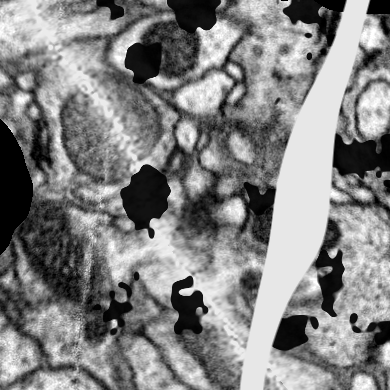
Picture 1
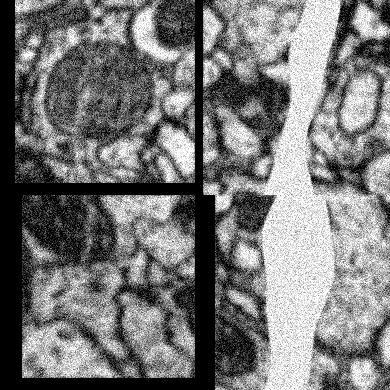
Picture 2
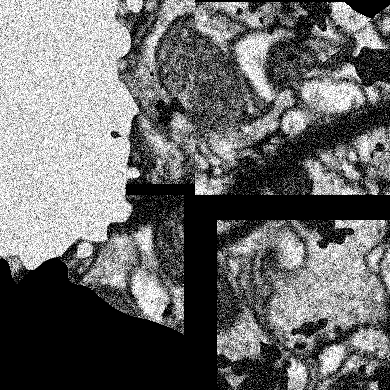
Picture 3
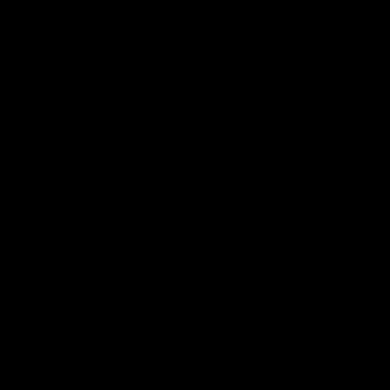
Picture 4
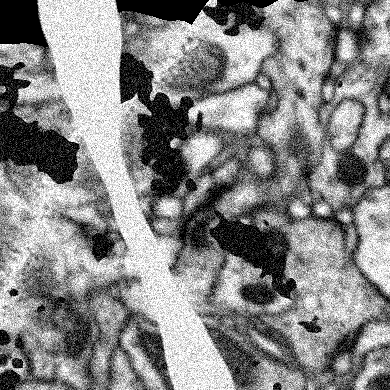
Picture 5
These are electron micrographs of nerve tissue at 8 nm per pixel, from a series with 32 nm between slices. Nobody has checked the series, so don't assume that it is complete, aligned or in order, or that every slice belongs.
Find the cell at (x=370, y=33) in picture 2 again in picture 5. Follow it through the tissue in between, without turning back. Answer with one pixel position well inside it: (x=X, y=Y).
(x=347, y=42)

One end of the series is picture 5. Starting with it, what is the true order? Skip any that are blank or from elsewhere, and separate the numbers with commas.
5, 1, 3, 2

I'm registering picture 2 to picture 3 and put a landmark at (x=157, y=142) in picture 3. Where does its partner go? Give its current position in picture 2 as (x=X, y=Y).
(x=65, y=173)

